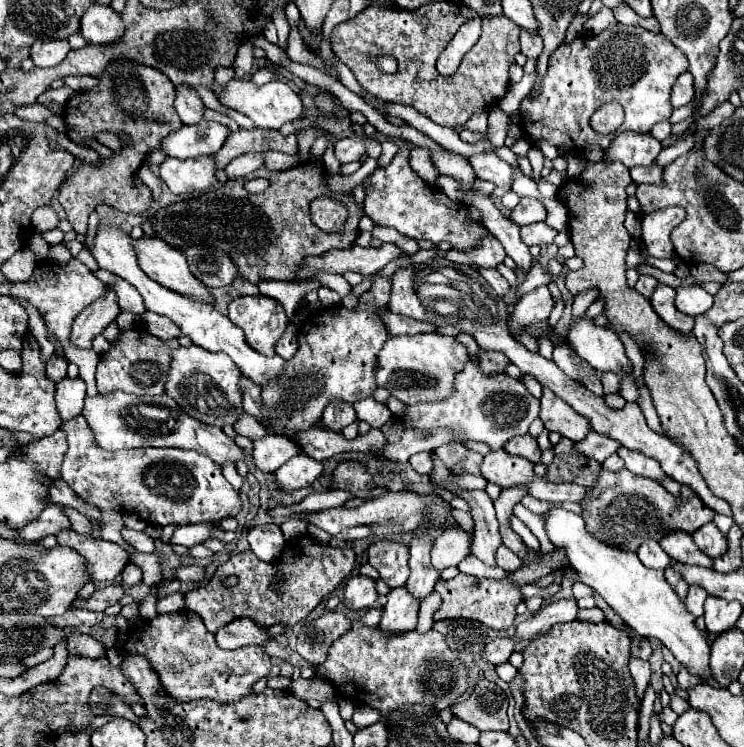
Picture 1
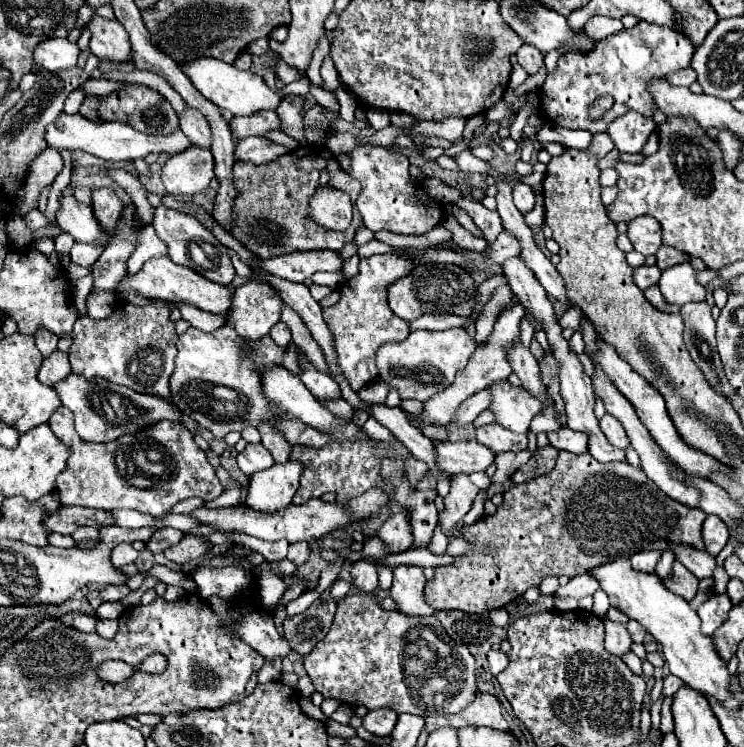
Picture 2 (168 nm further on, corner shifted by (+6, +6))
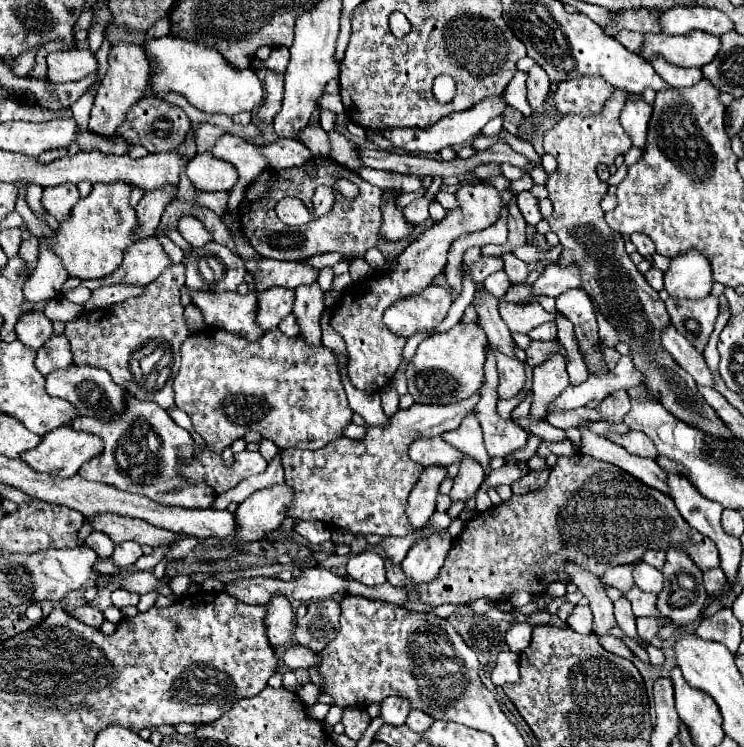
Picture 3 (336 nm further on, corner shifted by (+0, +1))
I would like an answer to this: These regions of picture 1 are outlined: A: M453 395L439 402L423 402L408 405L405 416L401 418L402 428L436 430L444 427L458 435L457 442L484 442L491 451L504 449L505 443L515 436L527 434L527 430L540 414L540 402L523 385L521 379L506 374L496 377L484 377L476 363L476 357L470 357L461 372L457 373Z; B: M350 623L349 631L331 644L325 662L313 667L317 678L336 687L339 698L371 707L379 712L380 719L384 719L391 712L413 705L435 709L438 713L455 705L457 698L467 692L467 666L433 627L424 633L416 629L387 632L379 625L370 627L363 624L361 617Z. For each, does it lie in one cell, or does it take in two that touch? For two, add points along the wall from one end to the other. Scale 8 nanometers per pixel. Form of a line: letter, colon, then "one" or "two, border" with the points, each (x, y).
A: one
B: one

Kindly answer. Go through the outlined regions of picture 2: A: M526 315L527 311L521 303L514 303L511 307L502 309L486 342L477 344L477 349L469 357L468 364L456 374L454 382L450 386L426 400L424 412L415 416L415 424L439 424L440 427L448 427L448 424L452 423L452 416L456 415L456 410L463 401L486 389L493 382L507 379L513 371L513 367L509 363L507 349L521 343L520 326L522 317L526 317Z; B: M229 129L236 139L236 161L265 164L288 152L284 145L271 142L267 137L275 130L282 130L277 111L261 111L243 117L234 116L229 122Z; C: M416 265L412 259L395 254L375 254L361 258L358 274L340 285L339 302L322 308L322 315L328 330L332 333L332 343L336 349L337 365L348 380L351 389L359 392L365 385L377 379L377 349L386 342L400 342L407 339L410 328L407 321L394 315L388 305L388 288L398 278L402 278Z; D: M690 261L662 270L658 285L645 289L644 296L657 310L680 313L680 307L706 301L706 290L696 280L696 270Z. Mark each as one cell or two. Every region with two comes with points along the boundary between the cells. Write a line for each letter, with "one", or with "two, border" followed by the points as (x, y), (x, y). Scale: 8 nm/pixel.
A: one
B: two, border (266, 136), (248, 135), (236, 141)
C: one
D: two, border (658, 284), (660, 293), (664, 298), (679, 307)

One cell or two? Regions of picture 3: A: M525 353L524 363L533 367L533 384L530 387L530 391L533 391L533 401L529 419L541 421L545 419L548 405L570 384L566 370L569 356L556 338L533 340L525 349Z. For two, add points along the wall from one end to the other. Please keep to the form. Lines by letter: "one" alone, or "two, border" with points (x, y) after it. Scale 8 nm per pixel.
A: two, border (566, 363), (557, 353), (554, 353), (541, 365), (533, 368)

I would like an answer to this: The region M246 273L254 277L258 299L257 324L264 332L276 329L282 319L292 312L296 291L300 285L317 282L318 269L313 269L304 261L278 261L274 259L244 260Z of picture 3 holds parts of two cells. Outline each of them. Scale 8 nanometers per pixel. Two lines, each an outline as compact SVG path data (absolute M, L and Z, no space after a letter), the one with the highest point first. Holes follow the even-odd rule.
M274 259L244 260L246 273L254 277L256 292L271 290L275 286L297 289L300 285L317 282L318 269L304 261L278 261Z
M280 286L256 292L258 299L257 324L264 332L276 329L282 319L292 312L296 291Z

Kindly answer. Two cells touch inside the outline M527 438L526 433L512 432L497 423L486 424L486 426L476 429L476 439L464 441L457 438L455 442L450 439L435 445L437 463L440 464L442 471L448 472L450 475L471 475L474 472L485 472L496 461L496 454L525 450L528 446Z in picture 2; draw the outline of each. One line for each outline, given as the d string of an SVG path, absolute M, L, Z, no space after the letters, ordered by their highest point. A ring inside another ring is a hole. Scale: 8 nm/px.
M497 423L486 424L476 429L476 439L485 447L491 448L492 452L520 452L527 448L527 434L516 433Z
M453 439L441 441L435 445L437 449L437 463L442 471L450 475L485 472L496 461L496 453L485 447L477 439Z

